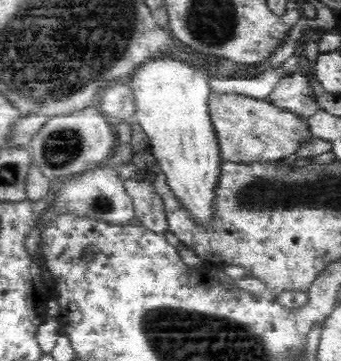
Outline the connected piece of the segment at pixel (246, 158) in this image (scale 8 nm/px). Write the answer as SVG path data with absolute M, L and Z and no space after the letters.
M211 90L207 97L207 108L221 160L249 162L275 161L286 156L292 158L300 144L311 139L304 119L273 106L267 99L260 100L243 94L217 93Z

